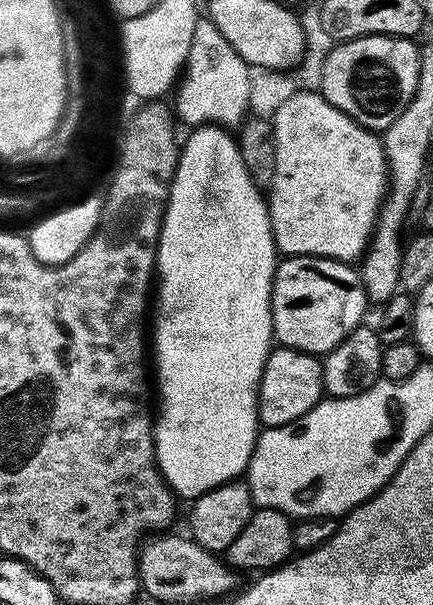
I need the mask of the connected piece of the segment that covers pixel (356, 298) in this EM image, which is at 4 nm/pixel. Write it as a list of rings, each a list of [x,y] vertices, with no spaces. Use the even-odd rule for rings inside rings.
[[[286,256],[284,259],[278,260],[277,270],[273,272],[273,294],[271,295],[271,311],[273,312],[273,336],[286,349],[298,349],[304,353],[314,355],[324,355],[330,353],[339,343],[343,343],[343,339],[347,339],[347,335],[351,335],[351,331],[359,328],[365,318],[365,305],[367,306],[367,298],[365,288],[361,282],[361,274],[352,264],[344,261],[334,261],[332,257],[291,257]]]

